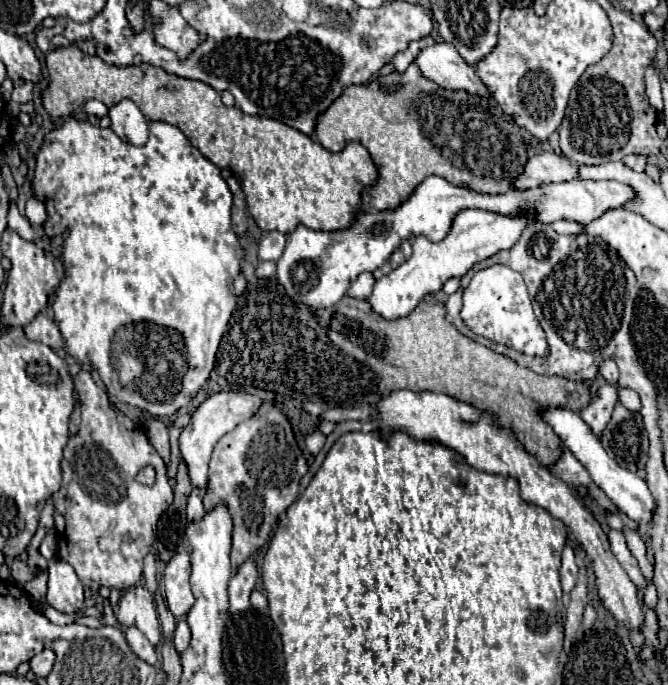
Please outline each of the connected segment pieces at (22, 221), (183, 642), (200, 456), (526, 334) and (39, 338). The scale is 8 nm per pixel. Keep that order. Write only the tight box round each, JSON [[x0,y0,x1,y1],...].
[[8,202,34,240],[174,620,190,652],[180,392,262,488],[460,264,550,356],[24,310,64,350]]

